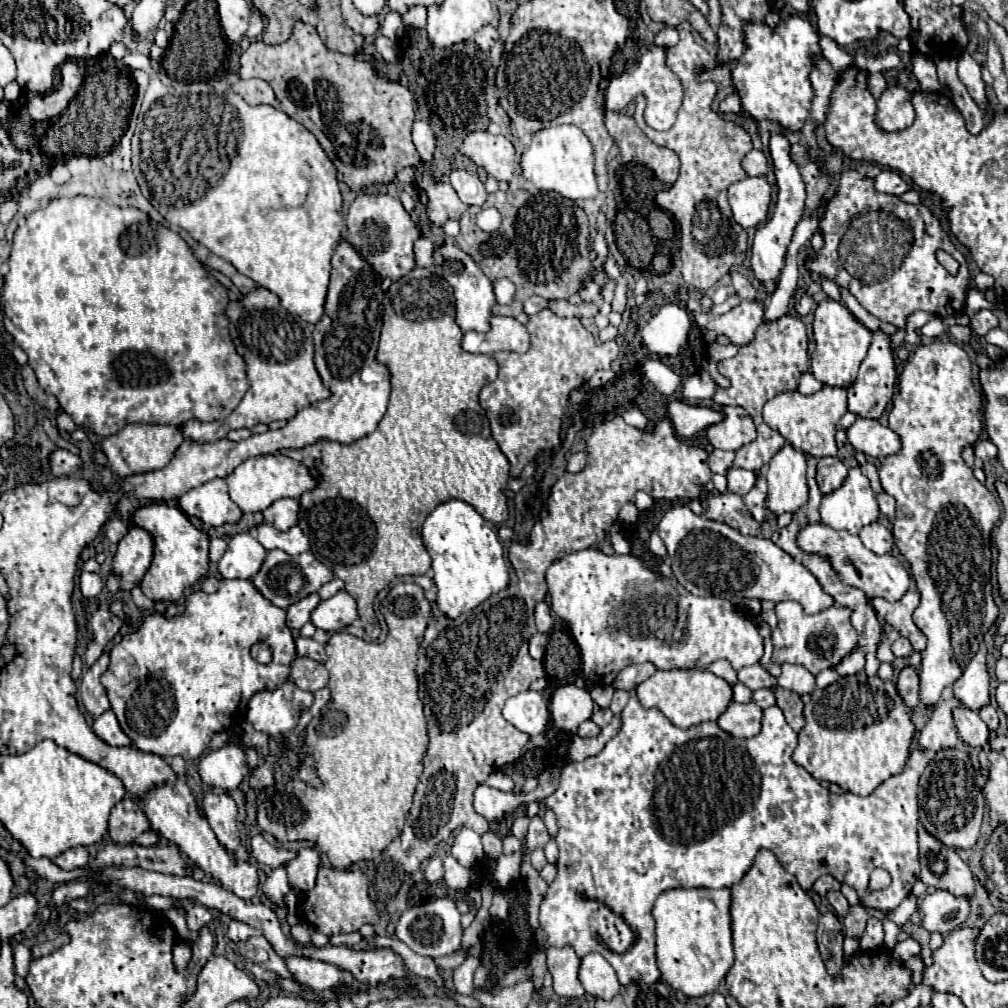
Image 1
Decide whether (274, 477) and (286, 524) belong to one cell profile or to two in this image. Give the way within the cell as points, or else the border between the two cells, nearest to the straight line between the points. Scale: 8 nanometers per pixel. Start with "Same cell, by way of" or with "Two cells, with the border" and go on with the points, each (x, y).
Two cells, with the border (262, 512), (266, 510), (266, 508), (272, 506), (272, 504), (276, 502), (276, 500), (281, 500), (282, 498), (293, 498), (299, 500)

